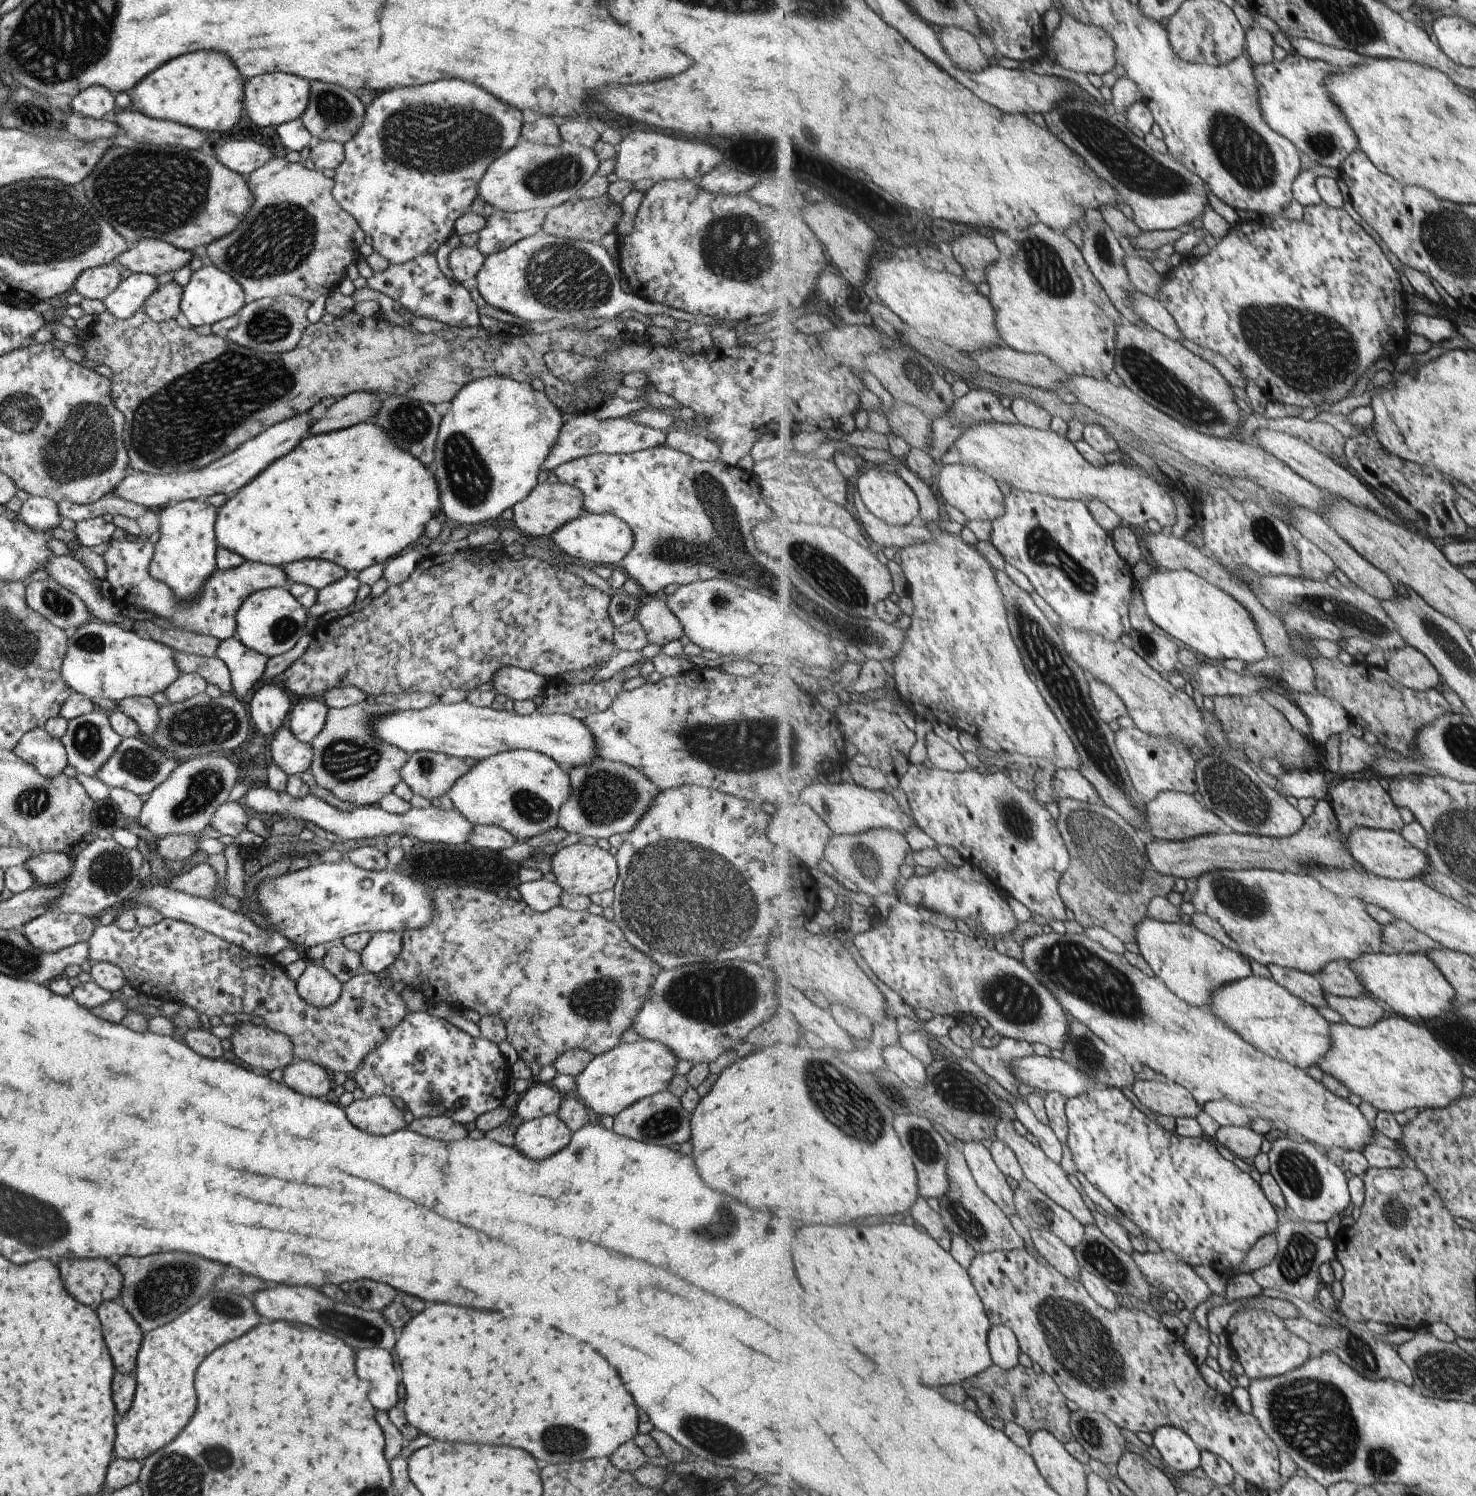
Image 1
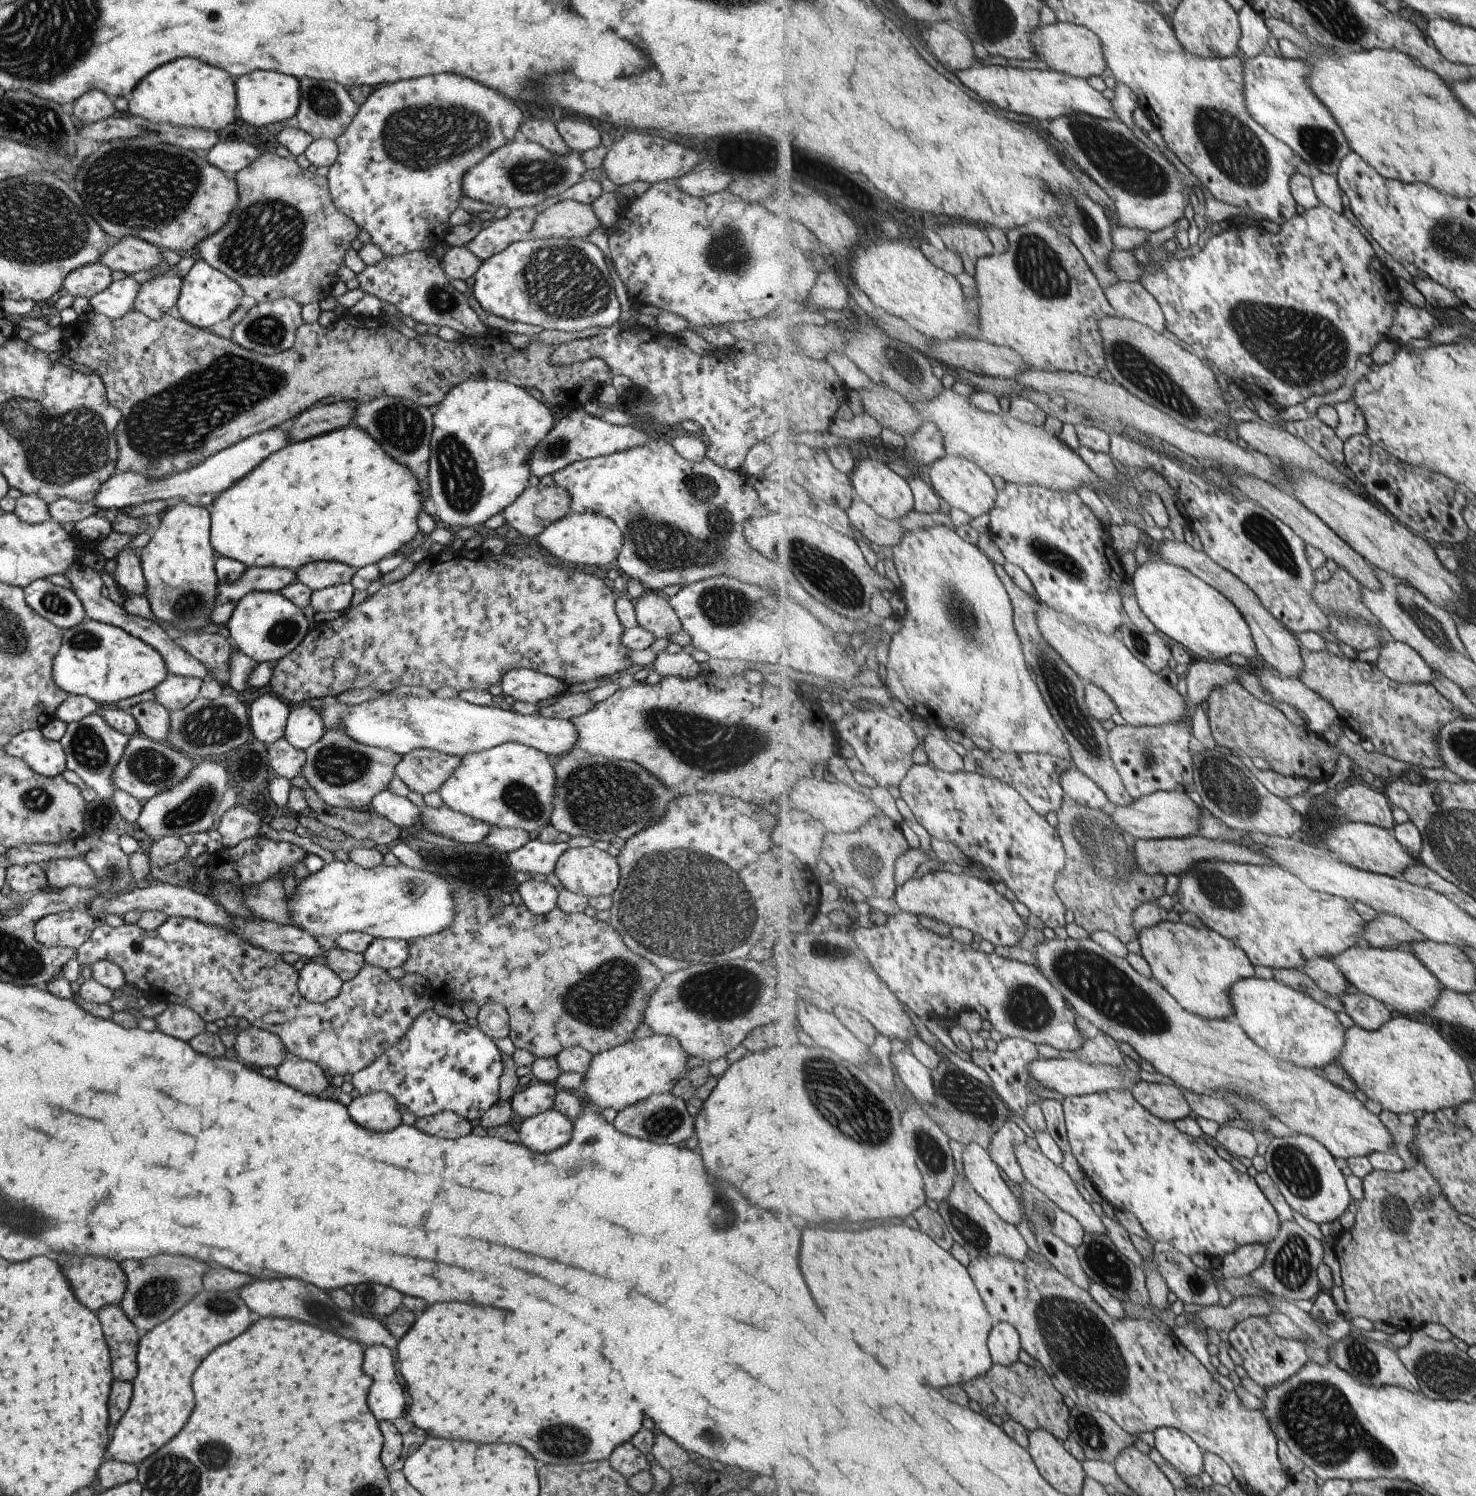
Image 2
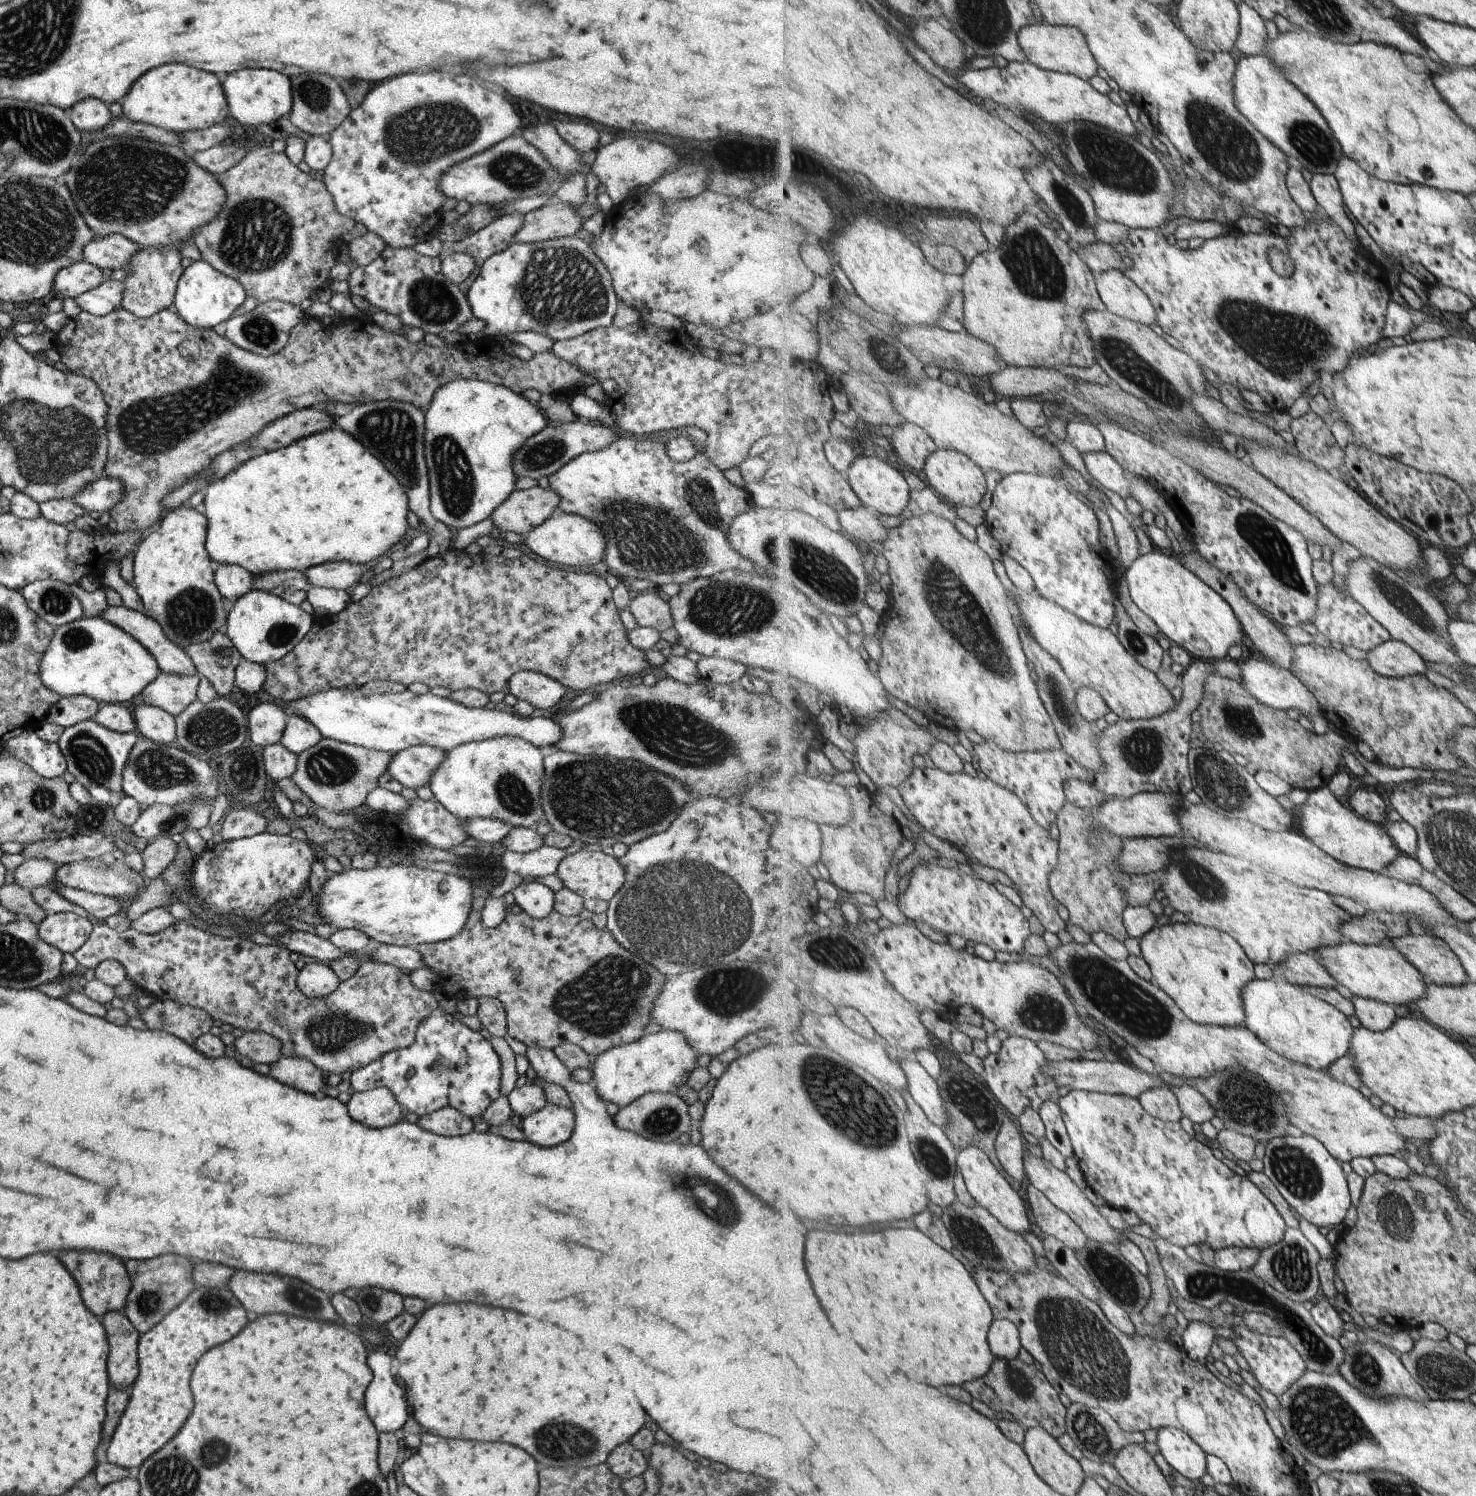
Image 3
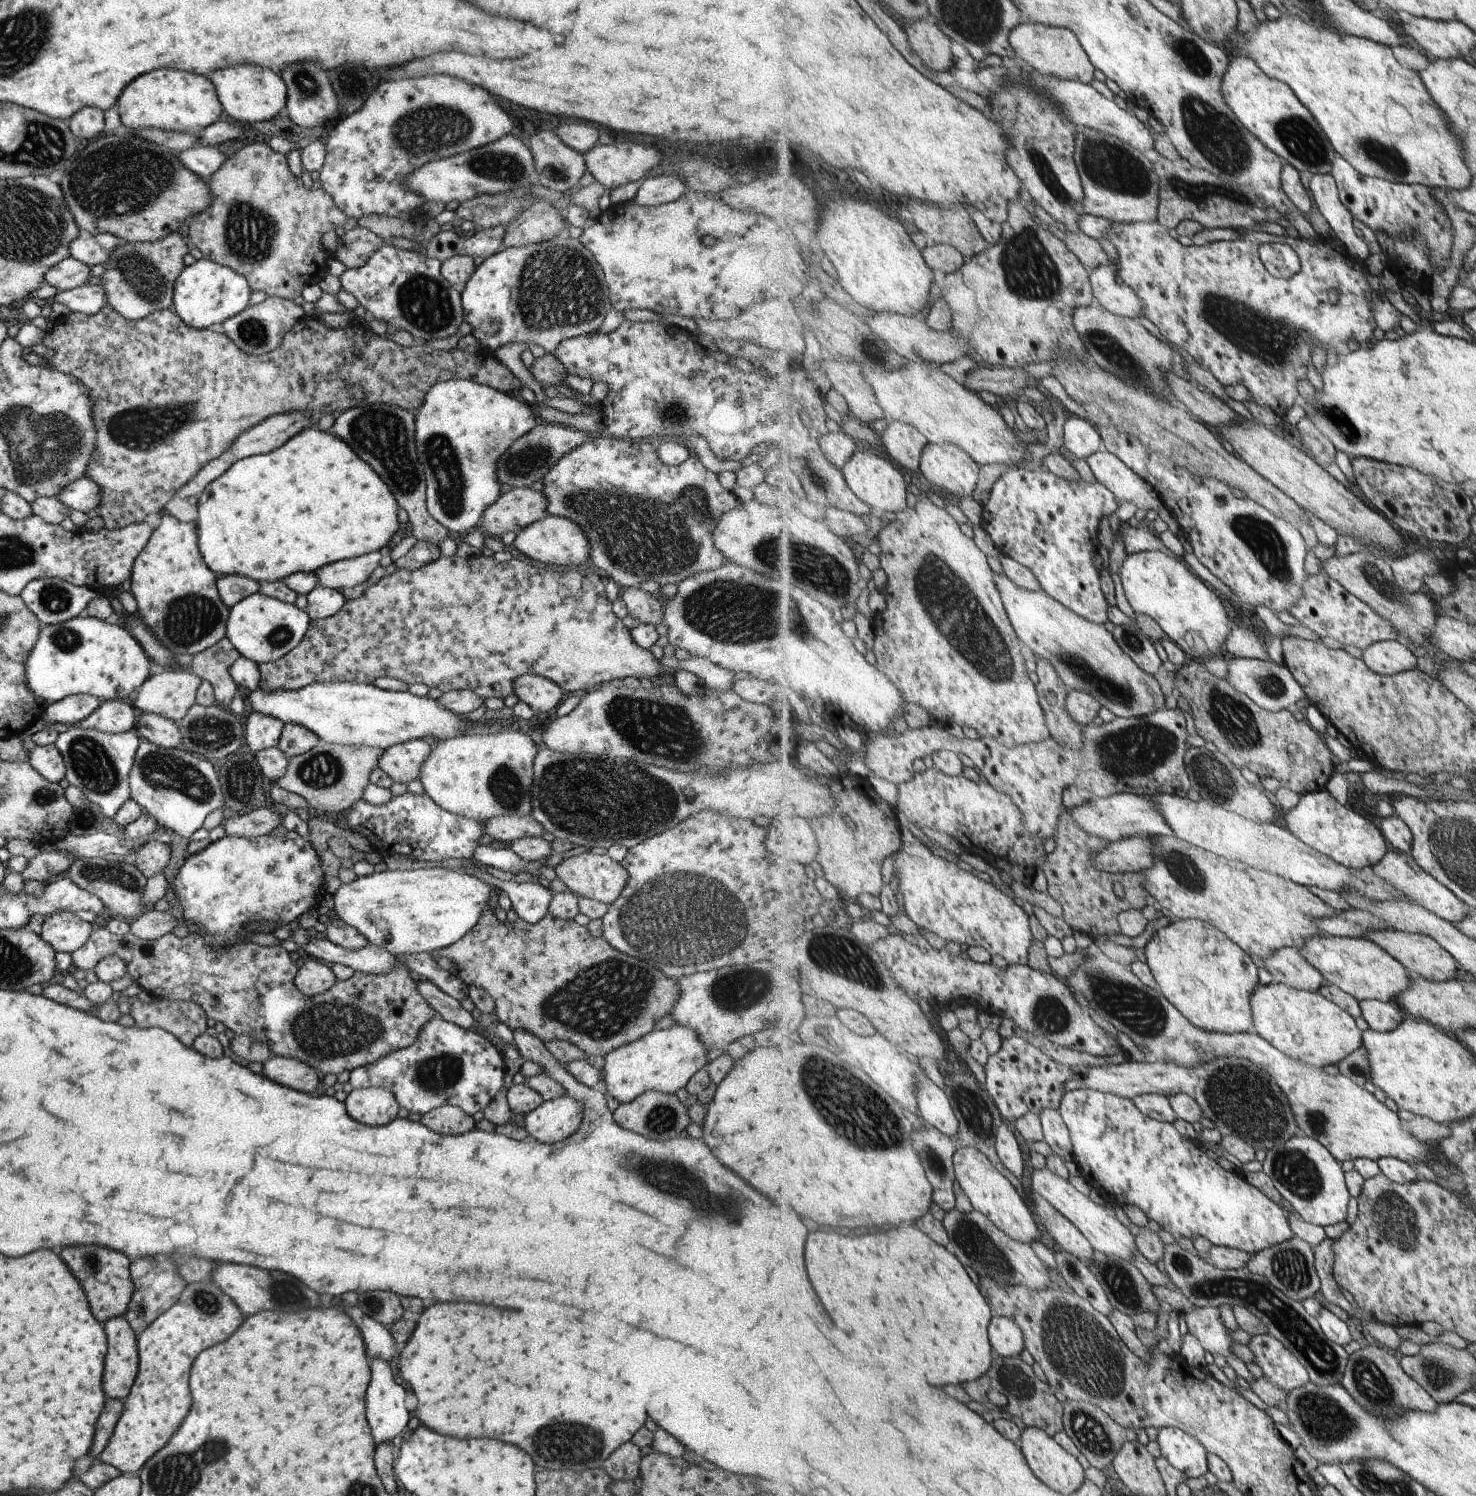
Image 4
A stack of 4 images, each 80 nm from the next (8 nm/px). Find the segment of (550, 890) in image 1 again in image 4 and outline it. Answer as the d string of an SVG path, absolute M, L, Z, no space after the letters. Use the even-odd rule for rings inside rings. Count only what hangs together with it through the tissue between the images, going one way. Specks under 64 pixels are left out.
M493 880L499 892L505 894L510 900L510 908L526 923L536 923L545 913L552 893L539 883Z

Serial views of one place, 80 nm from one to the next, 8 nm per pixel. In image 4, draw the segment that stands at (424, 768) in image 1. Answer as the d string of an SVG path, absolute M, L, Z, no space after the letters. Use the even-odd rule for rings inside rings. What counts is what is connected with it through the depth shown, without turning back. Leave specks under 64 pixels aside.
M413 739L383 751L378 767L393 781L407 784L419 777L423 762L432 748L423 739Z

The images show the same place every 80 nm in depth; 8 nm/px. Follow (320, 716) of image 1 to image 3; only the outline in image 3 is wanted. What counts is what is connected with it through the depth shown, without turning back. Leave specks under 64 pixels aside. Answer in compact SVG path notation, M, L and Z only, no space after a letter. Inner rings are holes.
M289 713L281 738L278 741L285 749L298 755L311 746L315 746L321 737L321 733L309 721L306 721L305 717L300 714Z

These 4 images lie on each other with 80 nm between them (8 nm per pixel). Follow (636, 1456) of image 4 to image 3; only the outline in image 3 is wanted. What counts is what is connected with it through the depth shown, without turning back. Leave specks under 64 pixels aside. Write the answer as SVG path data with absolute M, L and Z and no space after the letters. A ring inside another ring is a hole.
M628 1442L617 1445L606 1458L608 1469L621 1480L636 1477L646 1469L647 1462L641 1452Z

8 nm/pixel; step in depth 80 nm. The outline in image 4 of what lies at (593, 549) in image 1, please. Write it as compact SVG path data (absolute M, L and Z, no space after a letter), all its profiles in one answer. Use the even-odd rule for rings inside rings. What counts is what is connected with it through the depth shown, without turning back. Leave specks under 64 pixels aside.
M547 514L542 519L527 525L516 535L513 546L533 560L559 566L577 566L590 560L590 542L587 535L573 522L565 517Z

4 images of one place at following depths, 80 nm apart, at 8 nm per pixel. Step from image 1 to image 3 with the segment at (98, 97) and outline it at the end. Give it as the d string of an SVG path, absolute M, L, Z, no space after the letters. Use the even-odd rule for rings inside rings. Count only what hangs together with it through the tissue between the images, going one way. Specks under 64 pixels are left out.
M85 98L71 107L69 116L74 127L81 132L99 130L112 118L108 105L98 98Z

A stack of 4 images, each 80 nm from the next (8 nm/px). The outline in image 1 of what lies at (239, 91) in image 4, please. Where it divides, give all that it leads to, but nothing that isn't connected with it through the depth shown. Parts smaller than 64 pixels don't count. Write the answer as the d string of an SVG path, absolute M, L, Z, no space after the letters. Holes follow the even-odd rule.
M262 74L245 79L243 106L245 114L256 126L275 126L299 119L308 105L310 84L299 76L287 74Z

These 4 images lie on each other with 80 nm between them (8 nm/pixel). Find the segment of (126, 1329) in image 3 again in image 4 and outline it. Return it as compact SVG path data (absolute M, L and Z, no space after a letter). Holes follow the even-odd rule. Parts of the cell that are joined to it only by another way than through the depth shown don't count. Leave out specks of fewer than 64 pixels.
M122 1316L108 1318L101 1325L106 1334L102 1389L106 1398L123 1401L138 1371L137 1336Z

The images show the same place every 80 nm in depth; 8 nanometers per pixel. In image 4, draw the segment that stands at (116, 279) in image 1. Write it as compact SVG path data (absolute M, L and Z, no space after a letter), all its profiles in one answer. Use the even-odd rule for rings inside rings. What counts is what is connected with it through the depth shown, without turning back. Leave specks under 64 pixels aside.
M73 257L53 265L44 277L44 282L60 291L68 291L87 284L89 267Z

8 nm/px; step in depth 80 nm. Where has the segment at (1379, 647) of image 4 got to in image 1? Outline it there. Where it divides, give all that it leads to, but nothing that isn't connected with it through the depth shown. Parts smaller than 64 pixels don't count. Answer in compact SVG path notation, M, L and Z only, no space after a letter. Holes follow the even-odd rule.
M1411 645L1389 654L1385 668L1395 680L1418 691L1440 688L1443 682L1434 662Z

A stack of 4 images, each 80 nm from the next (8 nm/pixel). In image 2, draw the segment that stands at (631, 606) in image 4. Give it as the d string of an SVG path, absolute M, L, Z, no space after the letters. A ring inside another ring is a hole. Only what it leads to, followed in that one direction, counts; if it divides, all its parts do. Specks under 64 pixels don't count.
M644 590L642 595L633 600L636 624L649 631L655 639L666 638L679 632L681 625L668 601L655 592Z

